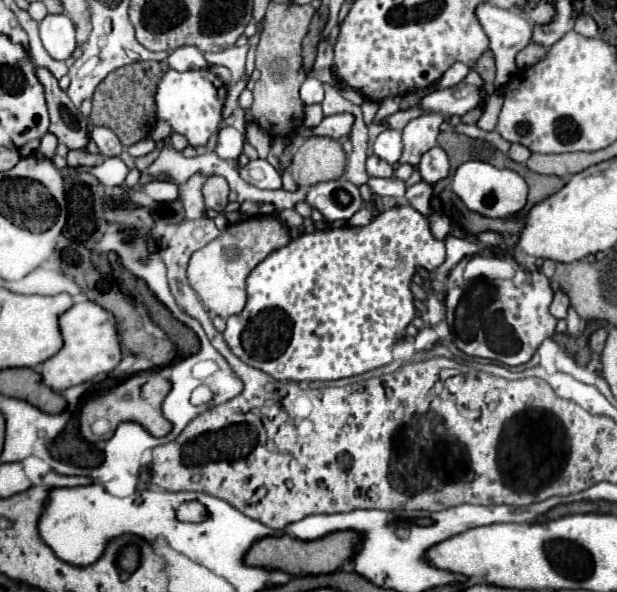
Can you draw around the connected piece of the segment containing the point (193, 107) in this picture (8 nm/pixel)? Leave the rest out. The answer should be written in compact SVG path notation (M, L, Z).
M168 69L158 81L156 117L170 123L174 133L184 135L190 147L204 147L222 121L224 105L218 93L226 93L226 85L210 69L196 69L186 73Z

